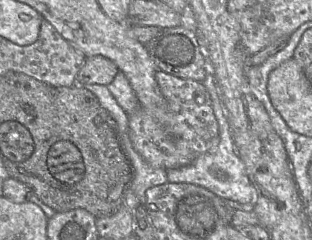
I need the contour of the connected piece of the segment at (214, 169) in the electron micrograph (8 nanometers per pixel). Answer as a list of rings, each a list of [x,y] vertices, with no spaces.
[[[208,73],[202,83],[210,95],[213,112],[218,123],[220,142],[217,147],[201,154],[191,164],[166,170],[167,183],[191,183],[210,190],[223,200],[236,201],[242,204],[254,204],[256,191],[247,175],[244,162],[236,151],[232,131],[216,79],[213,74]]]

